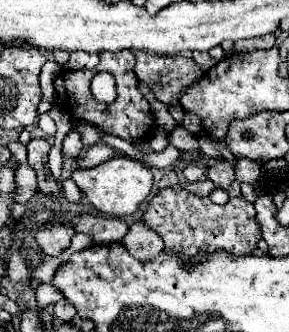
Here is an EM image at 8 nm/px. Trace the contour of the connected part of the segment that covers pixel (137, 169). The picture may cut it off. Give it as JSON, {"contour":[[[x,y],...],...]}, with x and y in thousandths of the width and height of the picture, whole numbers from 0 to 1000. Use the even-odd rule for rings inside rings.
{"contour":[[[388,470],[381,482],[353,488],[346,500],[311,506],[311,512],[263,512],[249,524],[249,542],[298,584],[304,608],[346,645],[394,651],[394,657],[422,657],[422,651],[464,645],[478,614],[526,572],[526,518],[498,494],[484,494],[478,482],[457,482],[443,470]]]}

